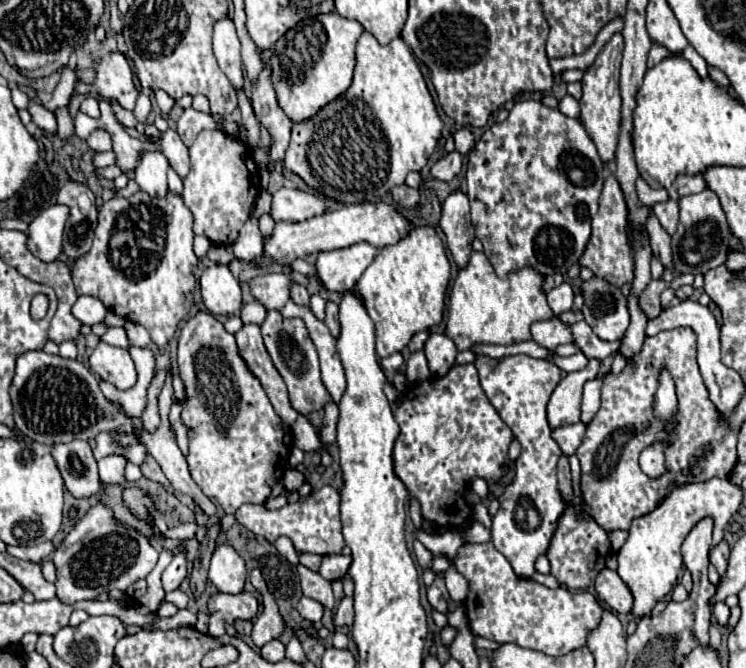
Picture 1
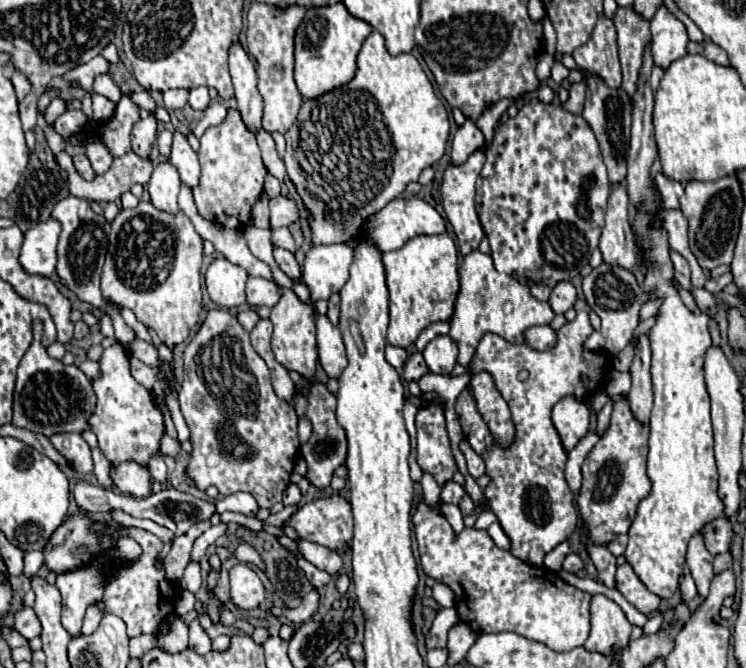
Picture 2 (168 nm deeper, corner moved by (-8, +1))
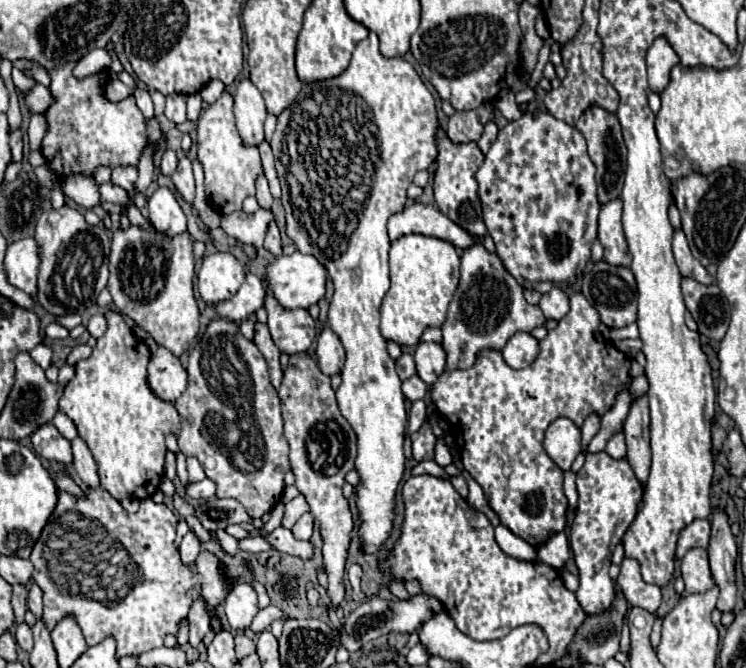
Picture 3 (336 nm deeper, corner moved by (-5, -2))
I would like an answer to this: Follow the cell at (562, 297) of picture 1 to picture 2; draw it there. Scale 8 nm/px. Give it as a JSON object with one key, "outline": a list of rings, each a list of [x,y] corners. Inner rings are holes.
{"outline":[[[559,282],[549,298],[549,304],[555,314],[565,314],[577,300],[577,290],[571,282]]]}

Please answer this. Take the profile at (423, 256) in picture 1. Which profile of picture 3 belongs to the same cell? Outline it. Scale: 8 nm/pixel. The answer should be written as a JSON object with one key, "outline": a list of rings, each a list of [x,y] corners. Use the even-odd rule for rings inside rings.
{"outline":[[[402,235],[400,239],[392,241],[390,247],[390,279],[392,285],[386,291],[380,307],[380,331],[384,339],[390,339],[398,345],[418,345],[424,329],[428,327],[440,327],[446,321],[446,311],[452,301],[452,295],[458,287],[458,273],[460,267],[460,257],[456,253],[456,247],[450,245],[448,241],[436,239],[436,237],[426,237],[426,235]]]}

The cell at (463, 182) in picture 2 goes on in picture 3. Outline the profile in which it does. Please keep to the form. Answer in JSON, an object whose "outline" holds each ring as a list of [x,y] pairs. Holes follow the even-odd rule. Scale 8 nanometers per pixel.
{"outline":[[[438,127],[438,131],[436,131],[436,145],[438,145],[438,157],[436,157],[436,173],[434,173],[434,199],[436,199],[438,209],[446,217],[450,217],[454,223],[462,225],[468,233],[474,233],[476,237],[484,237],[486,225],[482,221],[478,183],[474,179],[476,169],[484,161],[482,151],[478,149],[478,145],[474,141],[470,141],[470,143],[450,141],[442,127]]]}

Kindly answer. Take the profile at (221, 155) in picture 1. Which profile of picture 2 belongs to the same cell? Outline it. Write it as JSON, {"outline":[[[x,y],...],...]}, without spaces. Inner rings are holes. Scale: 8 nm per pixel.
{"outline":[[[231,110],[223,124],[205,130],[197,156],[201,162],[201,178],[193,188],[193,196],[199,216],[223,228],[243,232],[251,224],[251,208],[263,194],[263,178],[267,174],[255,134],[247,130],[237,110]]]}

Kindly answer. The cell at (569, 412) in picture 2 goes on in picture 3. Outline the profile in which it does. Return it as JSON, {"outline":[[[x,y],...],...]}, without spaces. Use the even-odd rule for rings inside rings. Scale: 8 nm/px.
{"outline":[[[556,419],[546,429],[544,449],[562,471],[568,471],[580,453],[580,429],[570,419]]]}

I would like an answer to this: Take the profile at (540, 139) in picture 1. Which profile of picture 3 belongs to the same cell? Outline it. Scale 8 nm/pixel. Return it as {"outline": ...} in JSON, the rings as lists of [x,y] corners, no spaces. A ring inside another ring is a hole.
{"outline":[[[524,113],[518,121],[500,129],[498,139],[476,171],[484,223],[496,243],[498,257],[524,289],[548,293],[552,287],[574,285],[590,259],[590,247],[598,229],[598,197],[594,197],[594,163],[586,153],[586,141],[576,127],[554,119],[550,113]]]}

